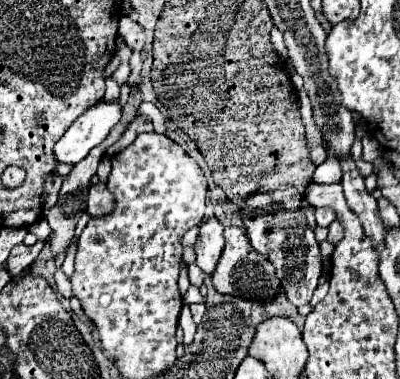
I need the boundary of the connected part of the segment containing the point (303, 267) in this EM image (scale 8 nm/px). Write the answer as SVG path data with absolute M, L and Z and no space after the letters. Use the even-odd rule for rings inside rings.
M256 193L252 195L246 205L240 209L242 219L246 223L246 235L252 243L252 247L262 253L274 267L276 267L276 275L280 279L280 285L288 297L290 303L294 303L296 307L310 303L312 293L318 285L322 267L320 267L320 247L314 239L312 229L308 227L308 221L304 217L304 213L298 211L284 211L274 207L274 201L264 195L264 193Z

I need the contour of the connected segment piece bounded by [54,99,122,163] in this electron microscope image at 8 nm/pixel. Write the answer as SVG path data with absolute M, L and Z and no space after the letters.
M100 99L86 113L82 113L54 145L54 155L62 163L82 161L92 147L102 143L110 129L120 121L122 107L120 99L106 101Z

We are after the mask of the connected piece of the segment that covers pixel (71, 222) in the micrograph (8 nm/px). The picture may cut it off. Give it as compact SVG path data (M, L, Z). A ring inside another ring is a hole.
M86 191L62 195L58 203L46 211L44 219L48 221L52 229L48 243L50 243L54 257L58 257L68 247L68 243L74 239L76 223L86 211L86 199L88 199Z

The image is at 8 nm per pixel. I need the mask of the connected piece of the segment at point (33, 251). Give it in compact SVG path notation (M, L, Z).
M20 243L20 245L16 245L12 251L10 251L10 257L8 257L8 273L12 275L12 277L16 277L16 275L20 275L34 259L36 259L36 255L40 253L40 249L42 247L38 247L38 245L32 245L32 247L28 247L28 245L24 245L24 243Z

